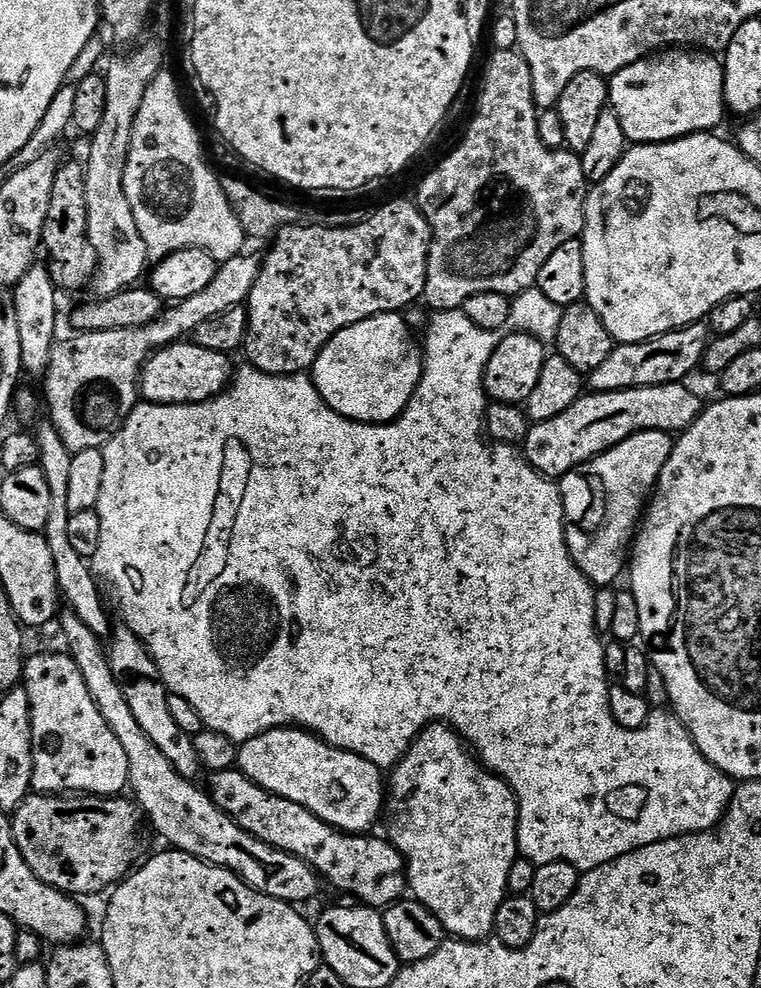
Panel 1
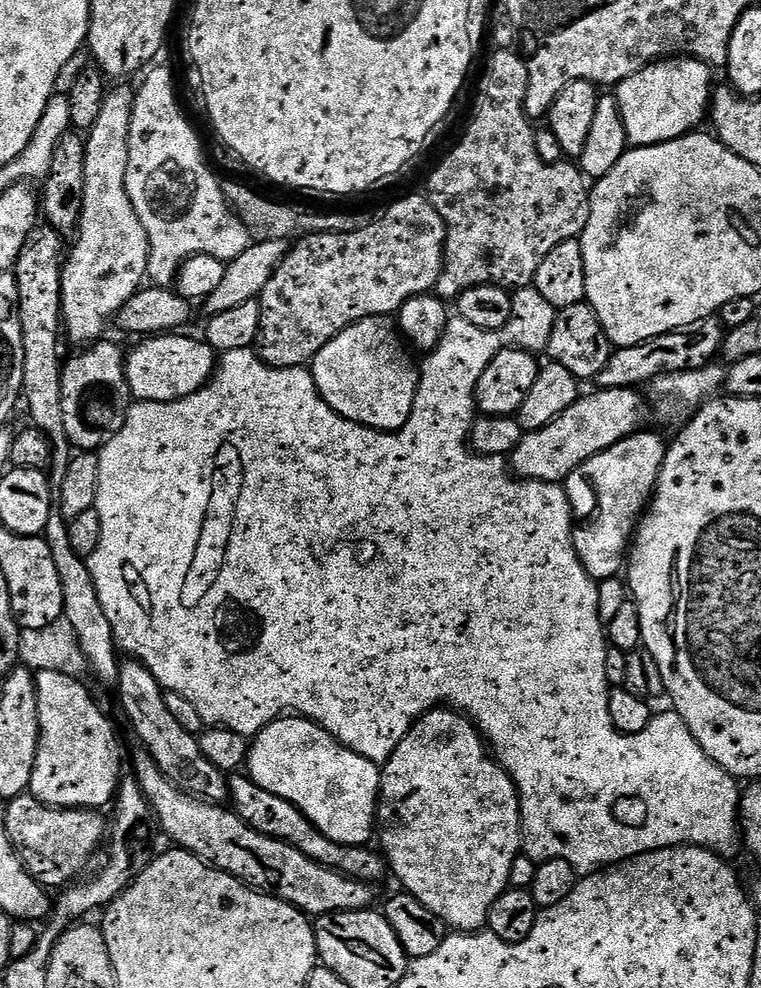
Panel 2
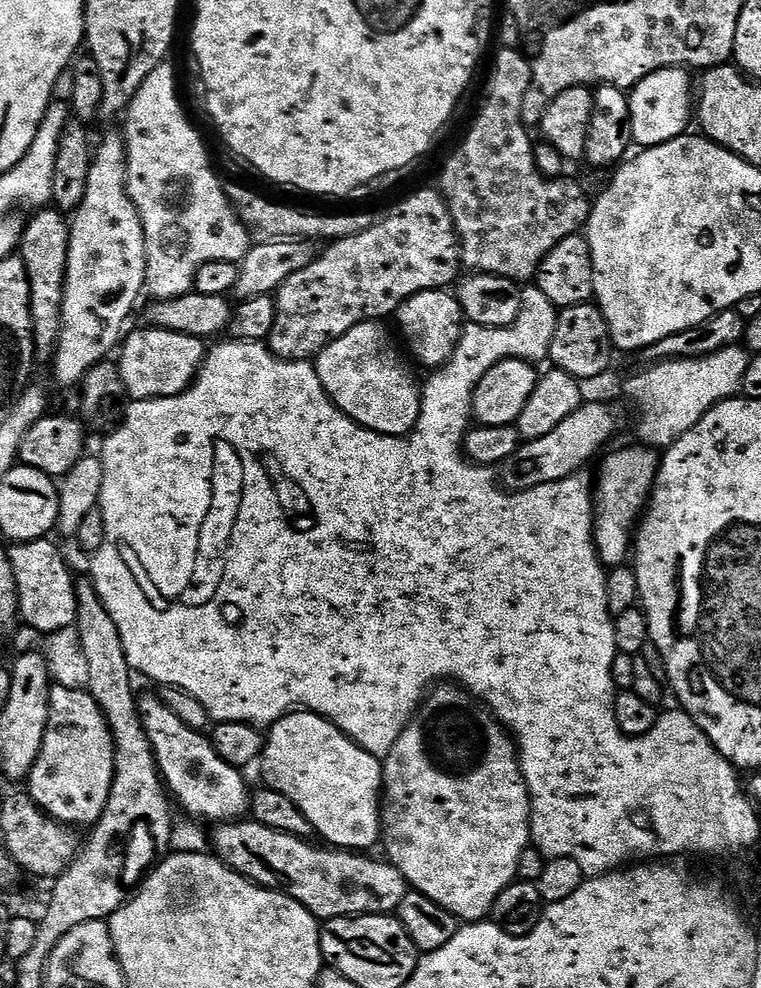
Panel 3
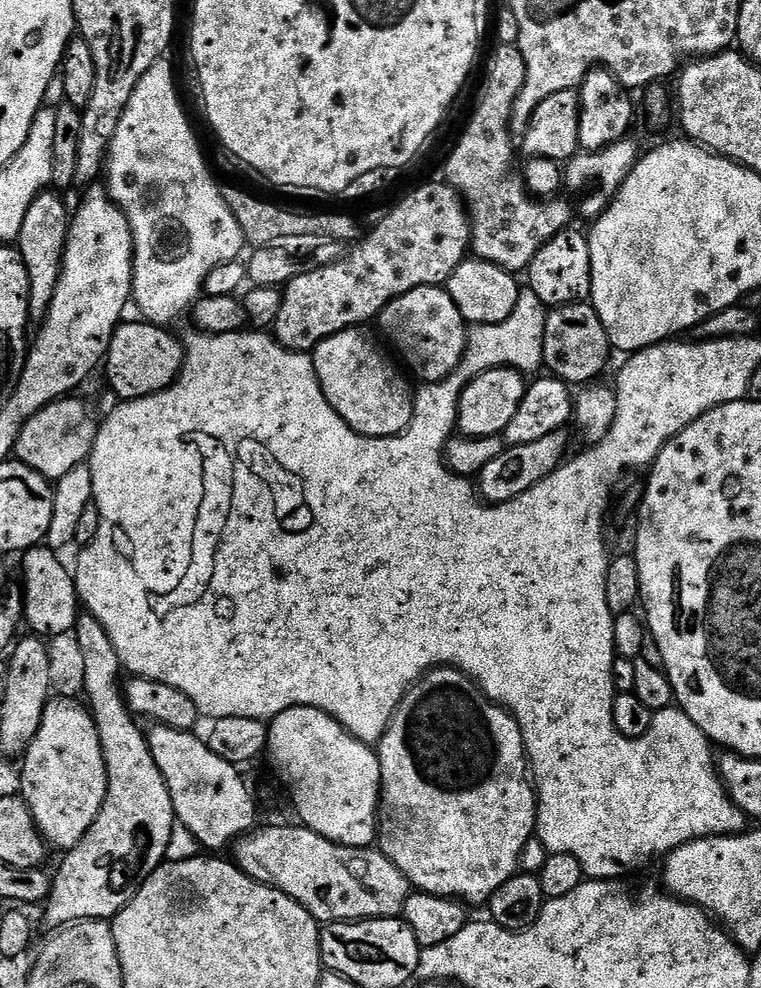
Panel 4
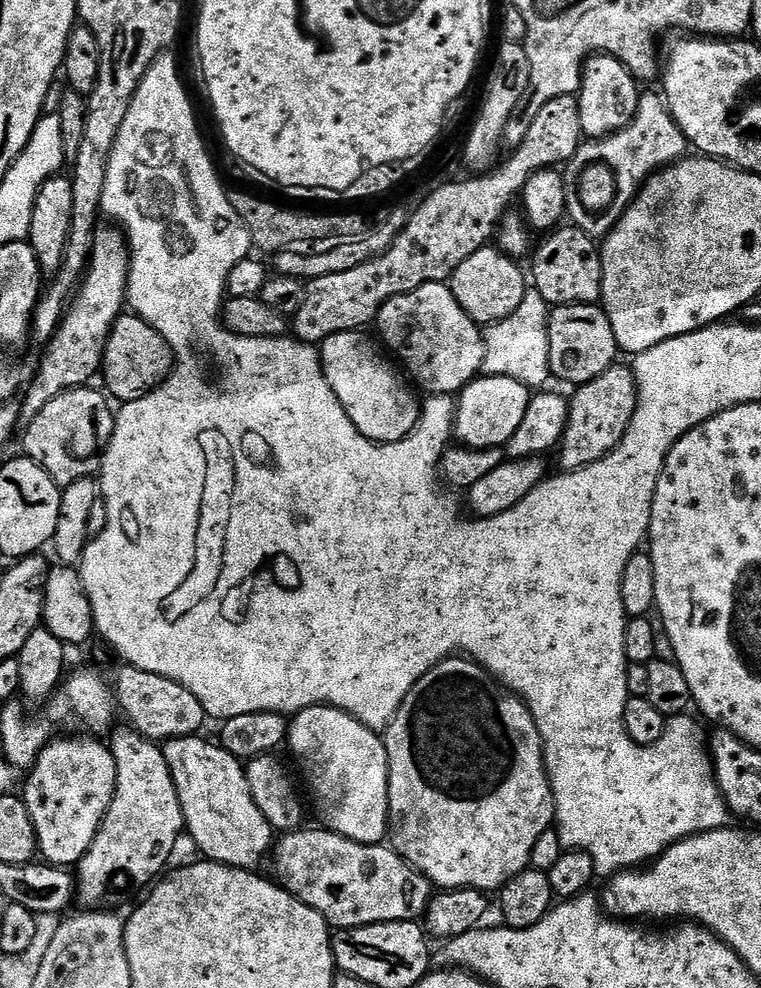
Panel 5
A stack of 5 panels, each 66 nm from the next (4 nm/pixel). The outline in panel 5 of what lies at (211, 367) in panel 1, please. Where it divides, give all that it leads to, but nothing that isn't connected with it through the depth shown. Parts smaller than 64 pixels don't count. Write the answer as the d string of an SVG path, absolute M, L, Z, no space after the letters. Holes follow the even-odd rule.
M135 314L119 316L104 347L102 377L109 394L119 402L137 400L163 384L169 371L170 349L166 341L142 317Z

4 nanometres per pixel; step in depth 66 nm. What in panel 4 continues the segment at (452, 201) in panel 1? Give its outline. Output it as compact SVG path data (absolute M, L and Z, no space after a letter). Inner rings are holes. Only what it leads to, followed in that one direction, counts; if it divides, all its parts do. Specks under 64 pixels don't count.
M501 44L495 45L496 49L492 52L492 57L488 60L488 69L484 72L484 93L480 96L480 105L476 108L476 113L472 116L472 121L468 124L468 129L460 136L460 141L456 144L456 149L448 156L448 165L445 166L444 172L446 175L447 183L451 184L457 192L460 193L470 217L470 223L472 225L472 243L470 245L470 252L477 260L485 260L491 264L498 265L499 268L505 268L507 272L513 274L523 273L532 265L532 259L538 254L538 250L542 250L542 246L546 246L546 242L550 242L555 236L565 231L569 227L568 224L572 220L572 212L574 216L574 208L571 203L567 204L566 201L560 200L561 198L537 198L529 192L526 185L524 185L523 175L518 171L518 164L516 168L516 152L512 149L512 132L508 129L508 123L512 120L512 112L517 111L516 100L520 96L521 90L524 89L524 83L526 82L526 62L522 58L519 47L515 44Z

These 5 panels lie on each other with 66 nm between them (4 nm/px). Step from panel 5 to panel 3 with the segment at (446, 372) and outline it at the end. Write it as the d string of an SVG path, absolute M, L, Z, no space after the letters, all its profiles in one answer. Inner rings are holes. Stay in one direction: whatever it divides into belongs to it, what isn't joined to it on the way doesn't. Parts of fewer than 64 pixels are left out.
M438 288L419 292L406 298L406 302L402 302L402 306L394 313L394 321L396 320L405 342L408 343L407 351L410 356L412 351L411 359L425 364L428 370L441 368L453 356L466 323L459 299L450 293L451 291Z

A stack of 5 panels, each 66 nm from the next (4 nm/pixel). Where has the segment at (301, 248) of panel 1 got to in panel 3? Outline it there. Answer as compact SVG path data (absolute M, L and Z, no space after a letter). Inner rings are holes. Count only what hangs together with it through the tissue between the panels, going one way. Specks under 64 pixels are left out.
M435 187L432 188L418 189L392 213L389 211L376 224L362 230L362 234L331 241L321 256L319 253L305 268L290 274L290 278L282 282L282 286L274 293L274 326L266 341L266 347L277 358L311 361L326 346L330 346L330 342L342 338L342 334L349 332L356 324L384 318L380 316L391 317L402 306L402 302L406 302L406 298L431 288L444 290L457 283L461 275L459 272L462 272L460 238L456 235L448 203Z

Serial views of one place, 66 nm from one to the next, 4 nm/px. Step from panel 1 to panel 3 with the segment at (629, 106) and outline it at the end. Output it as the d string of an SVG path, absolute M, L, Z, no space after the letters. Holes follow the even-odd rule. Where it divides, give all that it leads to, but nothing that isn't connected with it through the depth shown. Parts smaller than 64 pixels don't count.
M663 68L631 88L632 139L641 149L665 144L689 131L688 119L694 116L694 80L688 76L686 68Z

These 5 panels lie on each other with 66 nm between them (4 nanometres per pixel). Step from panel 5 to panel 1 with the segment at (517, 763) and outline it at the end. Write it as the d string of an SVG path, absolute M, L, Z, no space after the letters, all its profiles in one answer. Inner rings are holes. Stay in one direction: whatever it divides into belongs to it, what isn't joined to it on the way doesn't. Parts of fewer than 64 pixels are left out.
M429 724L415 740L408 746L399 764L391 769L389 779L386 784L386 803L382 809L383 819L388 819L387 839L400 851L400 855L406 861L406 884L411 895L419 900L422 906L426 906L442 922L445 933L449 937L457 940L471 940L473 942L484 942L493 935L492 927L494 918L498 914L498 906L509 895L508 875L510 866L518 859L518 849L516 846L516 796L512 793L508 783L501 776L496 776L489 772L479 759L470 751L467 744L460 739L460 735L447 724Z

